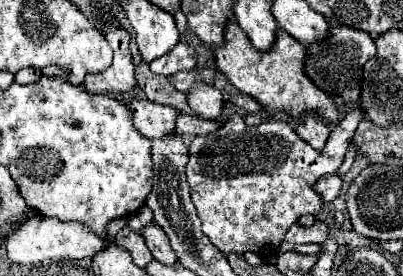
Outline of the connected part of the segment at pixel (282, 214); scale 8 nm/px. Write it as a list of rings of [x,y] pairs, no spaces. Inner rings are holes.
[[[362,109],[346,113],[322,151],[306,145],[286,121],[264,121],[248,127],[240,115],[232,115],[214,135],[196,137],[188,147],[186,177],[204,233],[214,247],[222,253],[252,251],[260,257],[276,253],[286,231],[302,215],[316,215],[322,209],[324,201],[314,185],[320,177],[340,169],[360,121]]]

